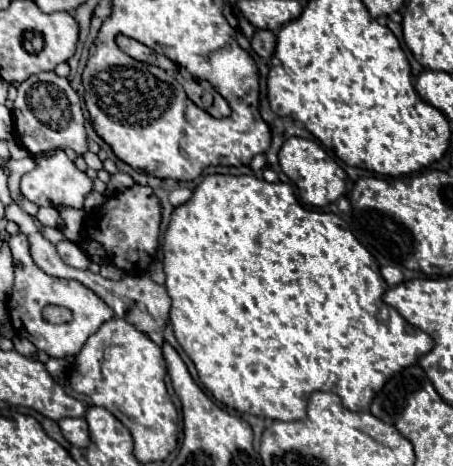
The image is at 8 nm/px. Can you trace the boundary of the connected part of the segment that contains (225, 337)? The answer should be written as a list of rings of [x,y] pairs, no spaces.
[[[231,174],[205,176],[203,182],[193,190],[193,196],[185,204],[177,206],[171,214],[169,228],[163,236],[163,270],[167,274],[165,288],[171,298],[169,318],[181,348],[193,360],[205,390],[217,402],[241,414],[255,414],[261,418],[273,418],[283,422],[303,420],[305,406],[309,400],[307,396],[311,396],[315,390],[321,392],[331,390],[341,398],[345,408],[365,412],[373,396],[383,388],[389,376],[395,376],[397,372],[401,372],[401,368],[415,364],[433,346],[431,336],[419,334],[403,316],[399,316],[395,308],[383,304],[381,296],[387,290],[387,282],[379,274],[379,266],[373,262],[373,256],[357,242],[357,238],[347,228],[345,220],[339,218],[337,214],[303,208],[295,198],[293,188],[283,182],[267,184],[265,180],[259,180],[255,176],[231,176]]]

